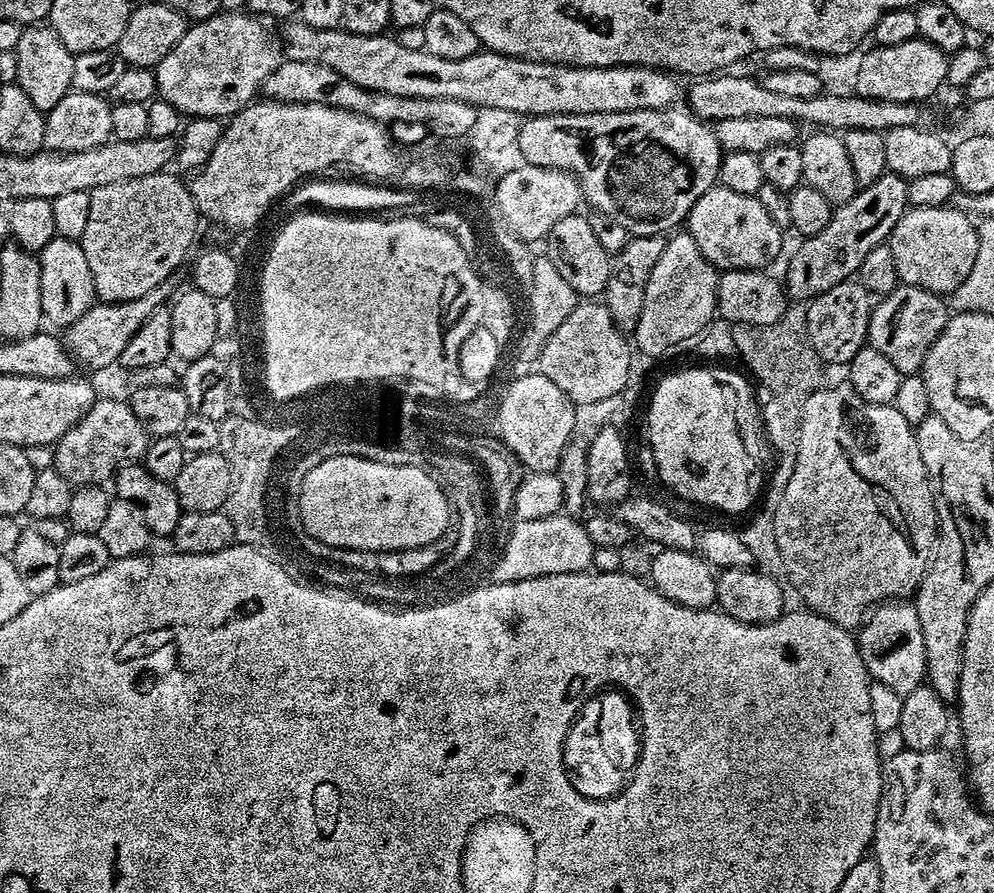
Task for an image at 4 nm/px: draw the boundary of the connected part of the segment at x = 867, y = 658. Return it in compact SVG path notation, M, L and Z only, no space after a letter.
M895 598L876 604L859 629L858 643L868 675L879 687L881 684L903 698L925 685L928 679L926 638L922 638L922 622L915 603Z

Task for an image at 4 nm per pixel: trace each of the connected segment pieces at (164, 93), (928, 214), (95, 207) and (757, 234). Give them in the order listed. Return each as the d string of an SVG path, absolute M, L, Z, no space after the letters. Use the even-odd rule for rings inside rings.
M247 11L226 12L212 16L209 20L193 23L188 33L162 58L162 62L154 69L156 73L156 90L159 99L169 103L184 118L205 116L211 120L227 121L237 116L245 108L250 107L261 95L266 78L274 74L274 70L282 63L280 52L268 41L268 28L259 15Z
M956 206L912 208L905 212L890 237L890 259L901 281L910 287L951 294L966 282L978 259L977 225Z
M161 174L102 186L92 192L90 223L82 241L86 262L90 262L90 274L94 274L97 297L105 304L134 302L150 291L165 287L168 279L179 270L196 244L202 217L192 189L176 176Z
M715 186L692 208L686 217L687 235L694 238L698 250L717 270L755 272L767 269L767 264L780 252L785 234L775 224L756 196L738 194L723 186Z

